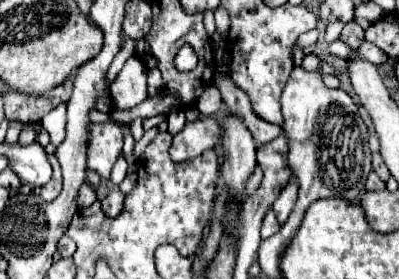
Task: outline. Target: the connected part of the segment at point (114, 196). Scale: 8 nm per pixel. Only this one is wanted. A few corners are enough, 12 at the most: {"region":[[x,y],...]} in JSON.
{"region":[[114,188],[102,200],[106,216],[118,216],[124,194]]}

